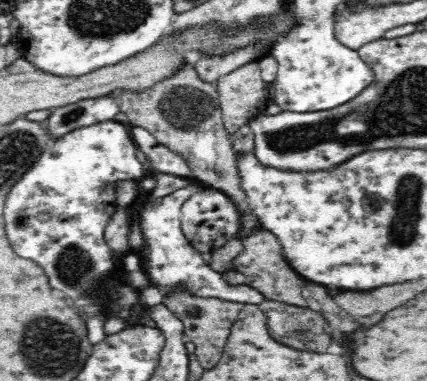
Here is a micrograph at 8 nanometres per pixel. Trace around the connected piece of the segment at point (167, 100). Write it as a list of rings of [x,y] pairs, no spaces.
[[[184,60],[174,75],[140,92],[120,88],[116,93],[122,101],[120,111],[128,116],[126,124],[129,127],[148,130],[160,144],[186,161],[195,181],[216,188],[232,199],[241,214],[242,228],[238,238],[261,228],[257,216],[250,210],[246,193],[242,191],[233,141],[224,129],[216,85],[202,81],[192,62]]]

